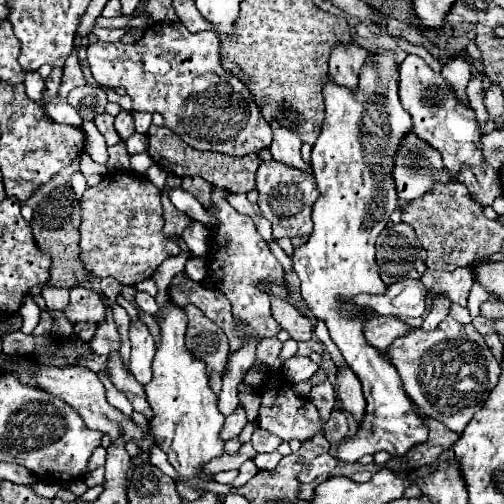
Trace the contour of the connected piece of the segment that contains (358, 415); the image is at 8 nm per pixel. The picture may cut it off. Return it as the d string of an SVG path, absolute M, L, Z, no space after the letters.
M348 367L344 371L338 371L338 397L342 401L342 409L348 411L360 425L366 413L366 401L358 377Z

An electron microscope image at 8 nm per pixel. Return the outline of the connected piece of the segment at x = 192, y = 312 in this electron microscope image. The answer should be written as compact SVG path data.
M194 305L182 307L188 317L188 329L186 329L186 347L188 351L206 363L206 371L210 373L222 373L226 367L228 357L228 337L224 337L224 331L210 321L200 309Z

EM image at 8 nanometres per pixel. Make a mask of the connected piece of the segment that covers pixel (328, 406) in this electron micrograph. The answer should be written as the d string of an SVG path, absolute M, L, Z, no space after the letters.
M324 381L316 387L312 387L310 391L310 401L318 407L318 413L322 417L322 421L328 421L330 413L332 413L332 407L336 403L336 389L330 381Z

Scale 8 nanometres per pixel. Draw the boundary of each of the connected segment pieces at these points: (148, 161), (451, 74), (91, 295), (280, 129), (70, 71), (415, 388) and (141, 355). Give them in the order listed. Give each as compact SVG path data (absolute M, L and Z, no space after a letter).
M138 153L134 157L130 157L130 163L132 163L132 171L136 173L146 173L146 169L154 163L152 157L148 153Z
M460 51L460 55L452 57L450 61L446 61L442 65L442 77L448 81L448 85L454 89L454 95L464 101L468 105L468 97L466 97L466 87L468 81L472 79L472 71L470 71L470 61L468 61L468 53Z
M90 287L70 289L70 303L64 307L64 315L70 323L106 323L106 305L102 297Z
M280 121L272 123L272 131L274 131L274 139L272 139L272 145L270 145L272 157L276 161L282 161L286 165L292 165L296 169L312 173L310 163L304 163L302 157L300 157L300 147L302 147L300 133L294 131L294 129L288 129L286 125L280 125Z
M72 53L64 65L64 79L62 79L62 85L58 89L58 95L60 99L66 99L68 93L74 89L74 87L80 87L84 85L84 75L82 75L82 67L80 67L80 61L78 61L78 55Z
M450 315L432 333L412 329L412 333L408 333L406 337L396 339L388 347L388 357L396 365L400 377L402 377L404 389L408 391L408 397L412 401L416 401L416 407L426 417L432 417L432 419L444 423L448 429L452 429L456 433L462 433L464 427L468 425L468 421L482 409L484 401L488 399L490 391L494 389L494 385L500 379L500 363L494 359L492 351L486 347L484 337L474 329L474 325L462 325L462 323L454 321Z
M136 319L130 325L130 341L132 341L132 355L130 355L130 371L142 385L148 385L152 379L152 357L156 353L154 339L148 327Z

